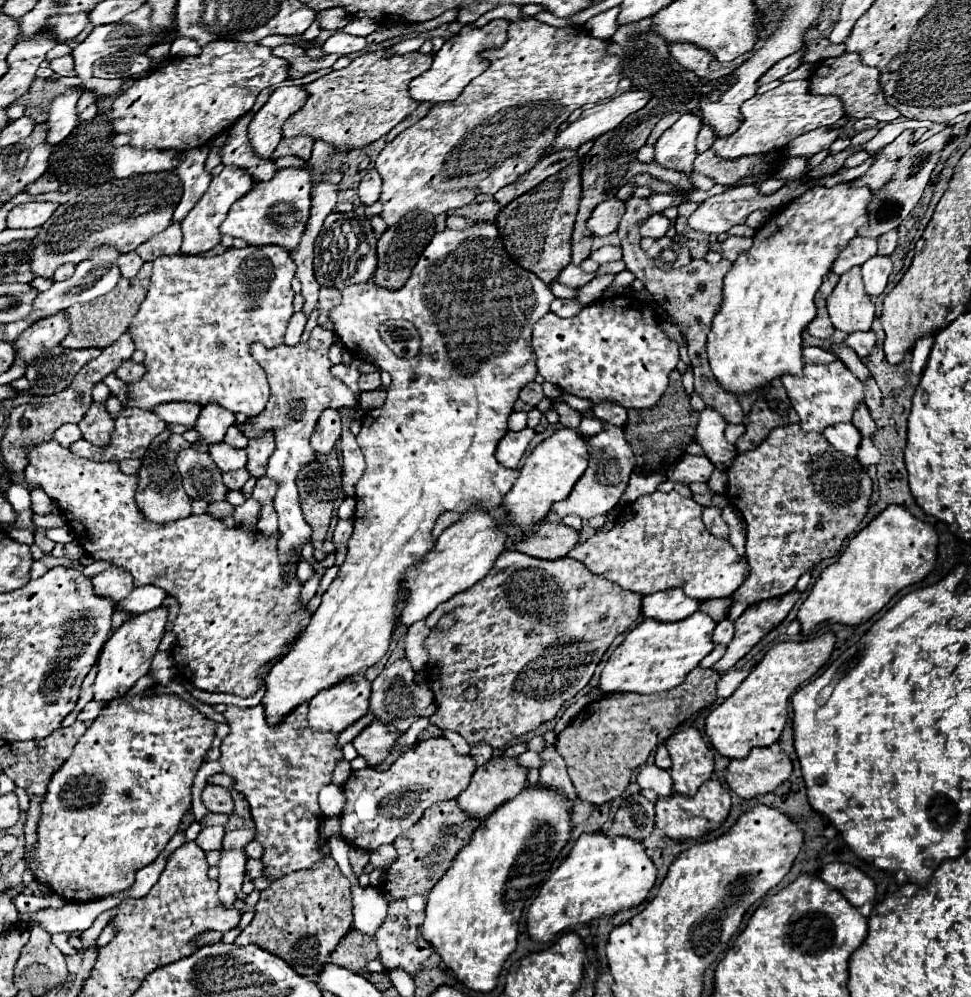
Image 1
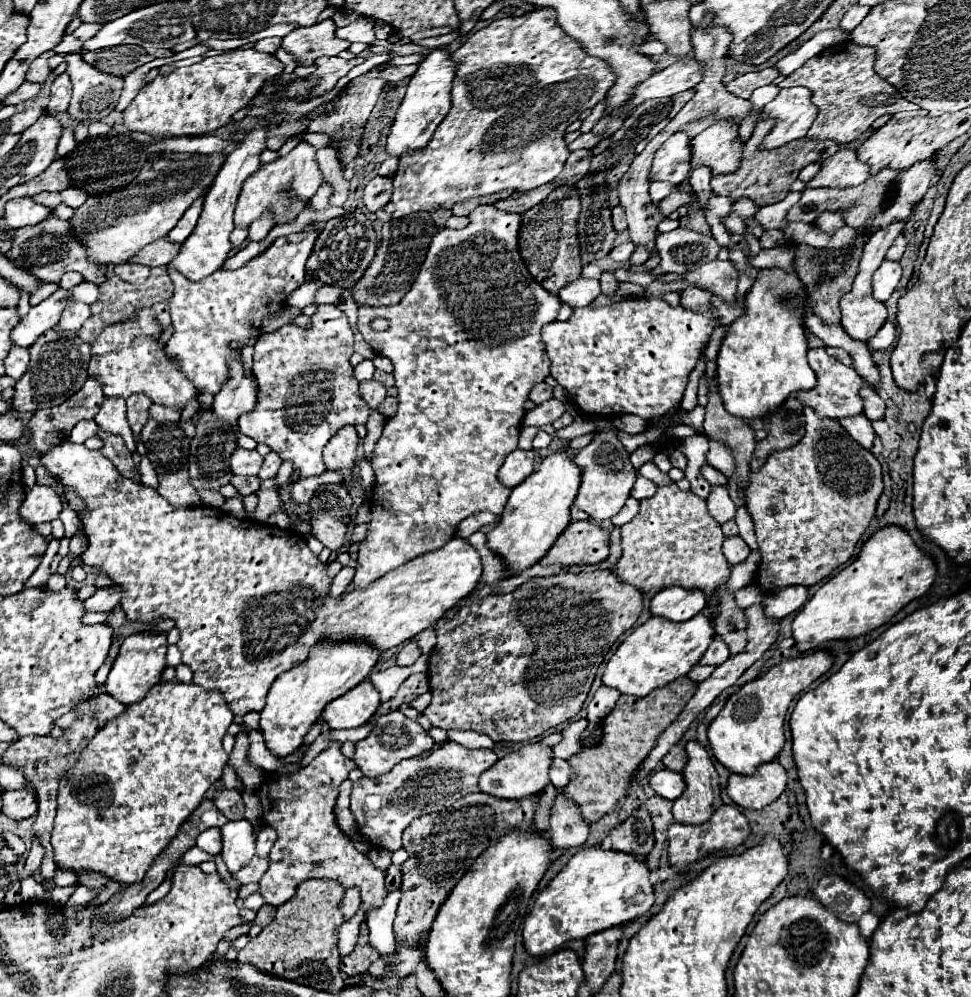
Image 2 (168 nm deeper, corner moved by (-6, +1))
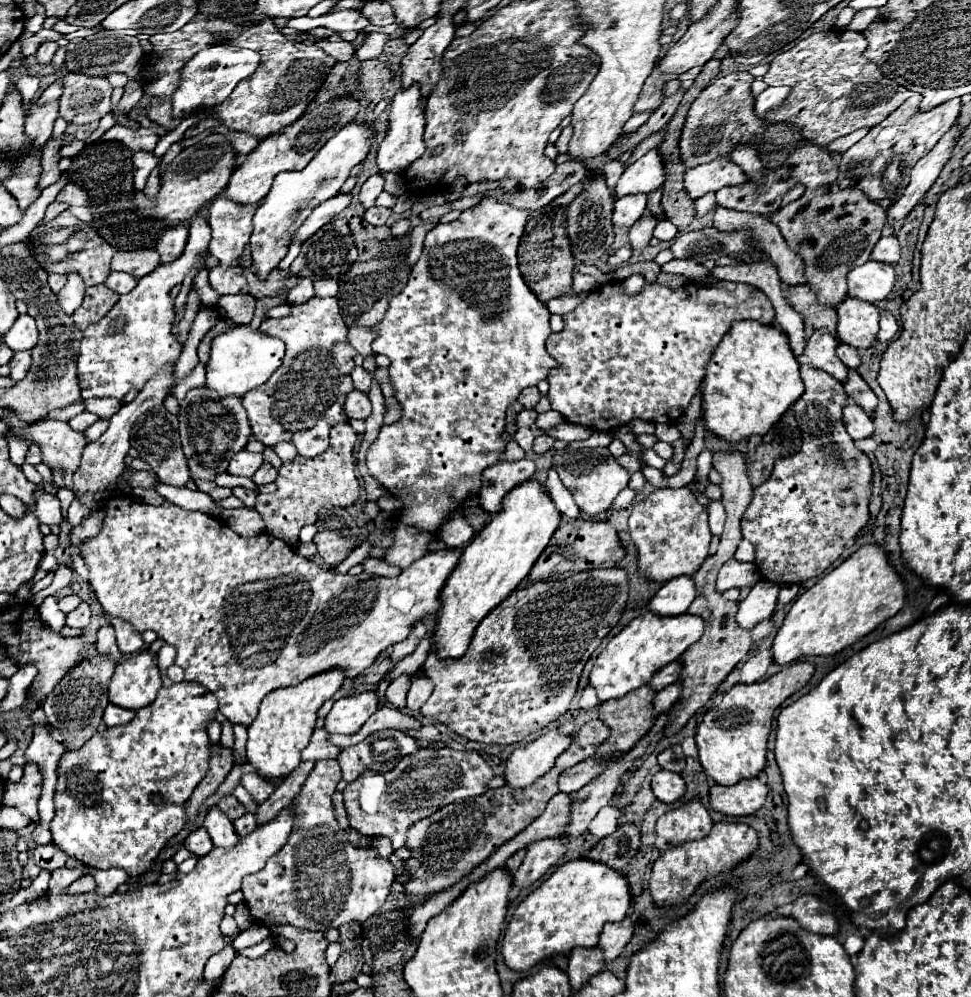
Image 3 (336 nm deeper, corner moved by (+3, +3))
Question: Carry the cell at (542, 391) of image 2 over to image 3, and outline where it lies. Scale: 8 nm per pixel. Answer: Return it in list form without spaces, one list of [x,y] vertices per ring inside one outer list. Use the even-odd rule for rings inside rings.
[[[527,387],[521,395],[519,395],[519,403],[523,405],[523,409],[533,409],[539,403],[539,391],[537,387]]]

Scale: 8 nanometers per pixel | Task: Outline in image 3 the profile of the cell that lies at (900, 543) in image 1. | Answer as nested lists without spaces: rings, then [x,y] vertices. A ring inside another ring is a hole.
[[[863,545],[849,559],[845,559],[839,567],[835,567],[831,573],[827,573],[819,583],[815,583],[811,589],[807,589],[793,603],[791,611],[787,613],[783,625],[779,627],[779,631],[773,639],[773,647],[771,647],[773,663],[789,665],[807,655],[825,655],[825,657],[835,655],[835,653],[843,651],[845,647],[853,645],[855,641],[859,641],[861,637],[865,637],[867,633],[871,633],[879,623],[893,617],[903,607],[903,599],[905,599],[903,581],[893,571],[893,567],[887,559],[887,553],[877,545]]]

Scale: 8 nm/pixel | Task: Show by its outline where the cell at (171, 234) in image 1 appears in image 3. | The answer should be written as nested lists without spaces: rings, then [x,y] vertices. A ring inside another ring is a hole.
[[[155,249],[141,251],[117,251],[111,261],[111,271],[123,271],[137,279],[149,275],[159,265],[159,253]]]

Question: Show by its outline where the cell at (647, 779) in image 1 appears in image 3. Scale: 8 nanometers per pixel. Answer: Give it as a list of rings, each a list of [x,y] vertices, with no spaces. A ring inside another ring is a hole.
[[[661,769],[661,771],[657,771],[653,775],[651,787],[653,787],[655,797],[659,801],[663,801],[663,803],[675,803],[675,801],[679,801],[685,795],[685,791],[687,791],[683,777],[679,773],[665,771],[665,769]]]

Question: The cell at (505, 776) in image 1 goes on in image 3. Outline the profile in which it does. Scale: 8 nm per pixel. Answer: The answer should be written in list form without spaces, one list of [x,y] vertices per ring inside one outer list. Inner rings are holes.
[[[549,729],[539,739],[519,747],[507,761],[505,781],[509,787],[527,787],[545,775],[557,757],[571,745],[571,735],[561,735],[559,729]]]

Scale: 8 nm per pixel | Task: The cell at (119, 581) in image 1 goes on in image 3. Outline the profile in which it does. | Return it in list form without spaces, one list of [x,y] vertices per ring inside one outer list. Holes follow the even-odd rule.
[[[81,603],[75,611],[67,613],[65,625],[75,627],[75,629],[85,629],[89,625],[89,619],[91,619],[91,605],[89,603]]]

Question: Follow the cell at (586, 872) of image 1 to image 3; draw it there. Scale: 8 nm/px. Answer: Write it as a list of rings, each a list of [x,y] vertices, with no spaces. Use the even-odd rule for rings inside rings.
[[[589,859],[567,861],[561,867],[557,867],[557,871],[553,871],[549,875],[549,879],[545,879],[539,885],[539,889],[535,889],[531,895],[527,895],[519,903],[519,907],[515,909],[515,913],[507,925],[507,931],[505,931],[503,945],[501,945],[501,957],[509,969],[529,971],[539,961],[559,955],[559,953],[571,953],[575,947],[591,949],[599,943],[599,933],[601,933],[603,925],[623,921],[629,905],[631,905],[631,891],[629,891],[627,879],[621,873],[611,871],[611,867],[605,867],[605,865],[589,861]]]

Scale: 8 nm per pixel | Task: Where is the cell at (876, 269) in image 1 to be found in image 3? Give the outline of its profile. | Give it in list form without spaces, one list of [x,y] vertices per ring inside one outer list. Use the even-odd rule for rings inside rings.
[[[867,261],[847,273],[847,295],[867,303],[883,301],[895,285],[895,269],[889,263]]]

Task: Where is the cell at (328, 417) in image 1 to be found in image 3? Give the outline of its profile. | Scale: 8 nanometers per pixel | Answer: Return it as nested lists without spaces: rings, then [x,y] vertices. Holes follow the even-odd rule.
[[[341,421],[331,427],[329,447],[317,457],[305,459],[297,455],[281,465],[277,477],[277,491],[271,495],[257,497],[257,513],[263,517],[267,525],[267,533],[283,539],[287,545],[295,547],[301,527],[311,525],[319,519],[321,509],[325,507],[351,507],[359,501],[359,479],[355,475],[353,447],[357,443],[357,433],[351,429],[347,421]]]

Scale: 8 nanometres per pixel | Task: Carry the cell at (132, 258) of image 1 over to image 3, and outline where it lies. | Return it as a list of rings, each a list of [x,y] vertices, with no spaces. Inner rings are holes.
[[[111,273],[111,275],[107,277],[105,285],[107,285],[111,291],[115,291],[115,293],[119,293],[119,295],[125,295],[125,293],[129,293],[129,291],[131,291],[131,289],[137,285],[137,279],[135,279],[133,275]]]

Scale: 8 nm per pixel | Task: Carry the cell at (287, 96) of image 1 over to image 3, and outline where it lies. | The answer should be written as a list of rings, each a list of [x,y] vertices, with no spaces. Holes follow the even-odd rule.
[[[327,39],[327,41],[319,41],[319,43],[323,43],[323,47],[325,47],[325,51],[327,53],[331,53],[331,55],[335,55],[335,59],[337,61],[349,61],[351,57],[353,57],[353,43],[349,43],[349,41],[331,41],[331,39]]]

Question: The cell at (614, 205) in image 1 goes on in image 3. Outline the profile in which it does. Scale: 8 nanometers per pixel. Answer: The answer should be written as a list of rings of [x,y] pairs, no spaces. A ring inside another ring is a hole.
[[[627,195],[623,199],[615,201],[615,211],[613,211],[613,225],[623,225],[631,227],[647,207],[647,195]]]

